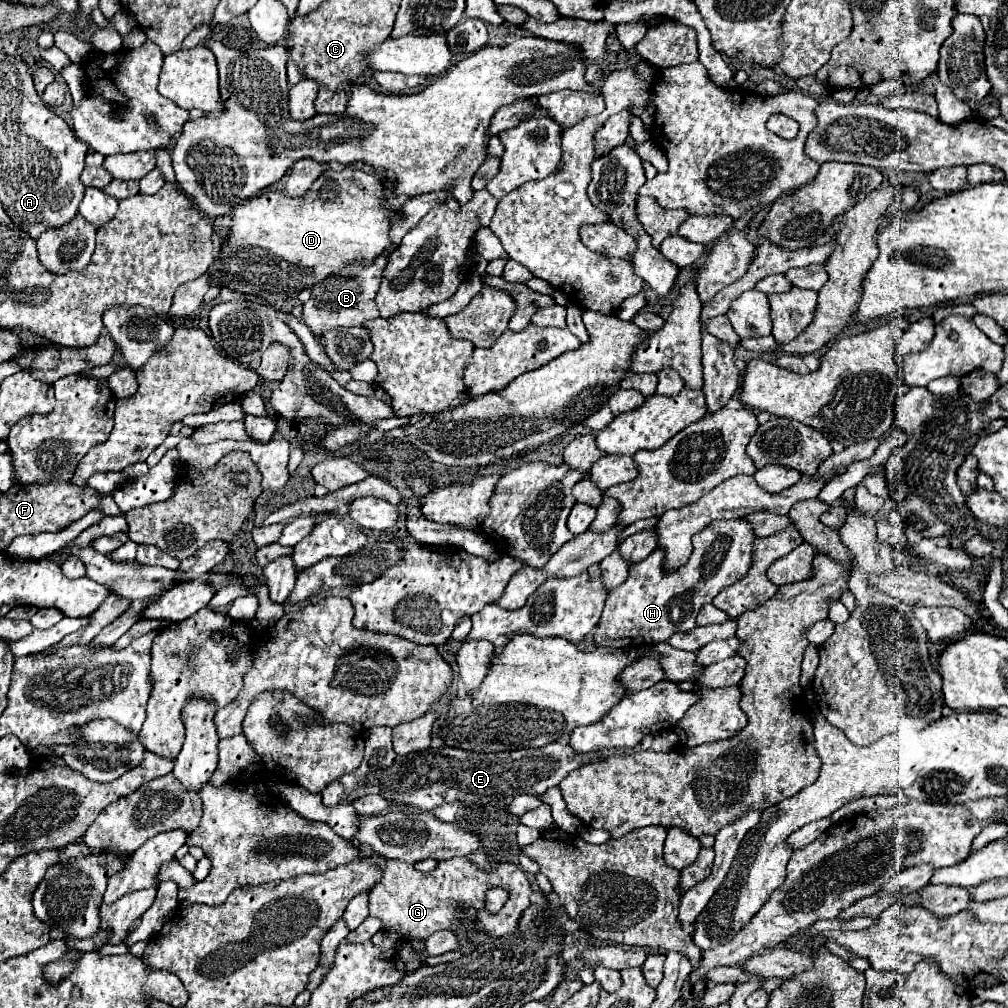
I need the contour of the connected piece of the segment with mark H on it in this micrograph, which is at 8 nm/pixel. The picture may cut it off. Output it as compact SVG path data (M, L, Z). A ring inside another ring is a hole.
M744 518L718 520L716 524L710 524L704 532L698 532L692 538L694 552L692 552L688 564L684 564L676 572L662 570L662 560L664 560L662 550L654 550L646 560L632 564L628 580L620 588L610 592L606 598L602 618L600 618L596 632L594 632L596 646L604 646L604 648L606 646L616 646L616 648L654 646L658 642L666 642L672 632L692 630L696 626L696 616L698 616L700 608L704 604L712 602L720 590L736 584L738 580L742 580L748 574L748 570L754 562L754 540L756 540L756 534L754 534L754 528L748 520L744 520Z

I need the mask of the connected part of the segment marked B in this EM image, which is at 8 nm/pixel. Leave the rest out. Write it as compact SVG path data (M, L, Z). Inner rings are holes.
M386 252L386 256L380 256L370 268L346 268L346 272L338 272L330 276L330 280L324 280L322 284L316 284L312 288L312 296L304 304L302 316L306 326L312 330L316 338L322 338L322 334L328 330L364 326L368 320L374 320L380 316L374 296L378 292L378 284L380 284L388 254L390 252Z

